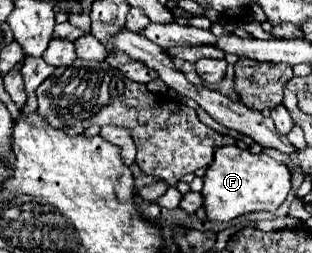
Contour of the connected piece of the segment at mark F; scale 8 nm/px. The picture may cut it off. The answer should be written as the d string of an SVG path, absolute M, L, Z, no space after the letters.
M224 145L214 151L214 161L204 173L202 207L210 221L232 221L252 211L276 211L290 193L290 171L266 153L254 155L238 145Z

